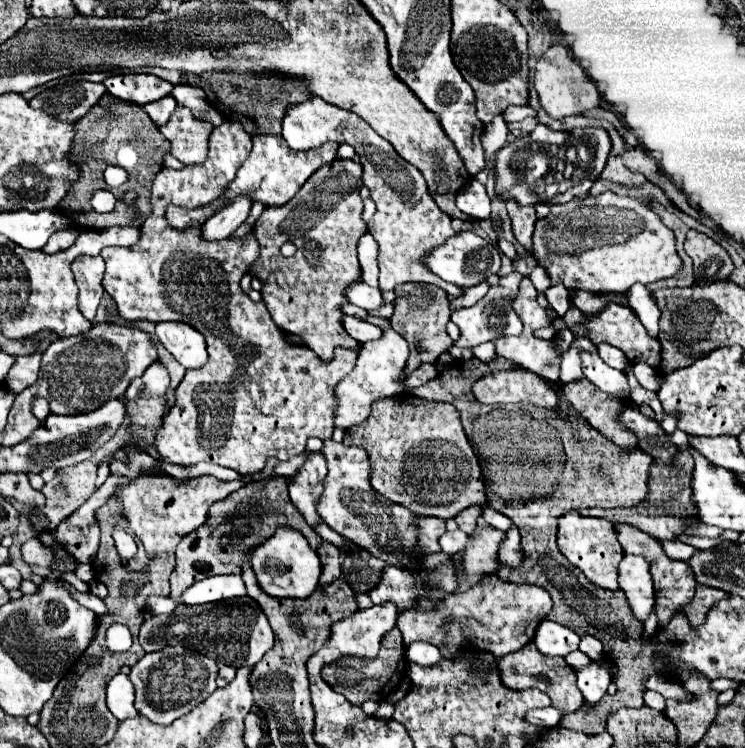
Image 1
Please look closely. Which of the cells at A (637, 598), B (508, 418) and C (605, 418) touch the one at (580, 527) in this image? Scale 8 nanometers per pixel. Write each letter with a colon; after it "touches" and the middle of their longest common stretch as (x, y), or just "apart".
A: touches (618, 570)
B: touches (570, 562)
C: apart

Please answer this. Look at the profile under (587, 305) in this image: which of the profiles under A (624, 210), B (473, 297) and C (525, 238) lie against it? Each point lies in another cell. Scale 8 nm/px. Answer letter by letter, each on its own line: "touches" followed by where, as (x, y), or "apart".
A: touches (598, 293)
B: apart
C: apart

